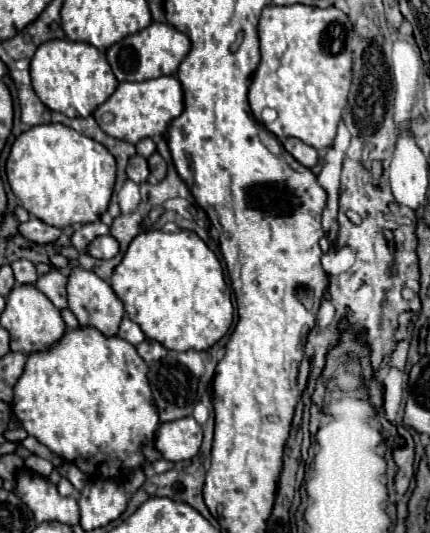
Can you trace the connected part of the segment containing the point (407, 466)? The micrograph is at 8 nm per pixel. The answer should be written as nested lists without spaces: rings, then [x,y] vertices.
[[[400,428],[398,432],[406,440],[406,446],[396,448],[392,452],[392,458],[394,458],[396,466],[398,466],[394,486],[396,486],[398,494],[404,494],[408,490],[408,484],[410,484],[412,476],[414,476],[414,442],[412,442],[412,436],[410,436],[410,432],[406,428]]]

